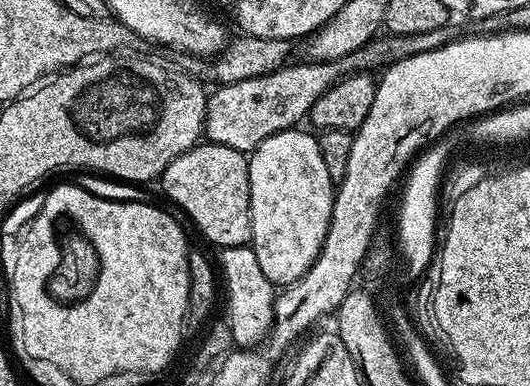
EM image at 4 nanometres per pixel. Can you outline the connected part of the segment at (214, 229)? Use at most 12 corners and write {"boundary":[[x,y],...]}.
{"boundary":[[199,143],[162,189],[222,249],[250,245],[247,154]]}

